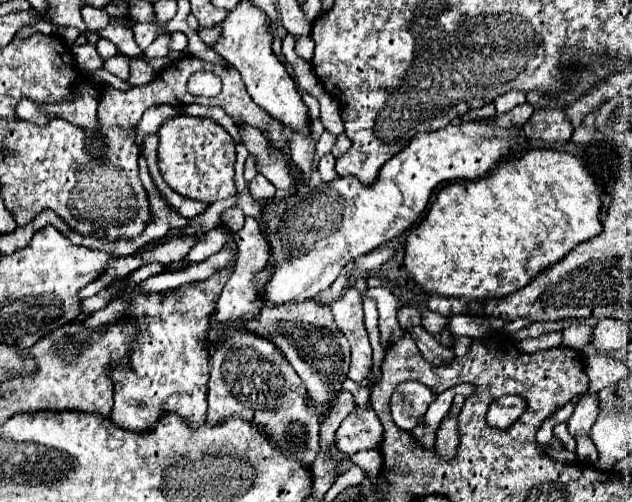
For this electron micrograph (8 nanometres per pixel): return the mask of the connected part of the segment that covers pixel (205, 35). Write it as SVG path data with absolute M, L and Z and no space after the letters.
M212 25L212 27L206 27L206 29L198 29L198 35L200 35L200 39L208 45L208 47L212 47L212 43L214 43L214 39L218 39L218 33L222 33L222 29L220 29L222 25Z

